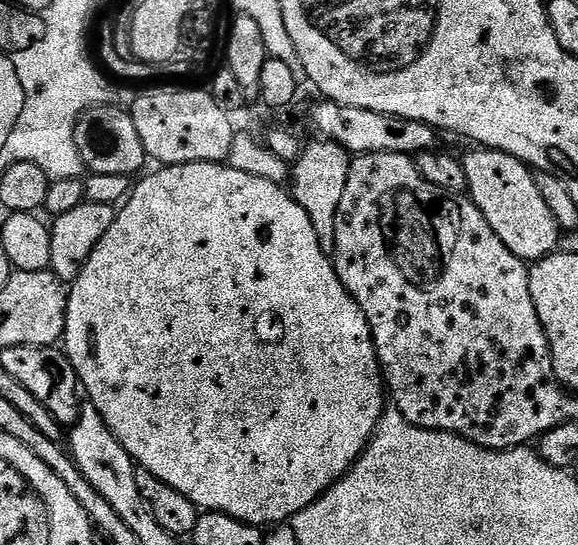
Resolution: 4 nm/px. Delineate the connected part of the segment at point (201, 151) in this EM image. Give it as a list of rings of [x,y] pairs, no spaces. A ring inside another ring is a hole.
[[[151,89],[143,93],[132,105],[129,112],[133,119],[133,127],[137,127],[137,135],[141,135],[141,143],[145,147],[148,158],[152,162],[164,165],[184,165],[198,161],[214,161],[223,163],[231,150],[235,138],[236,126],[231,126],[232,118],[211,98],[210,92],[199,89]]]

